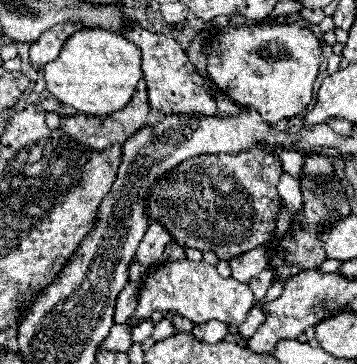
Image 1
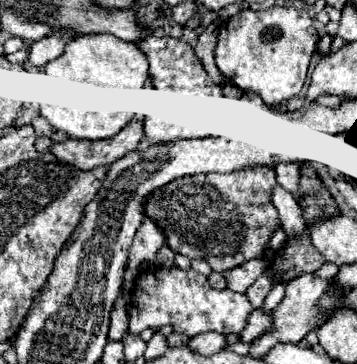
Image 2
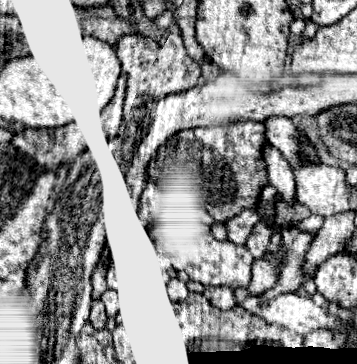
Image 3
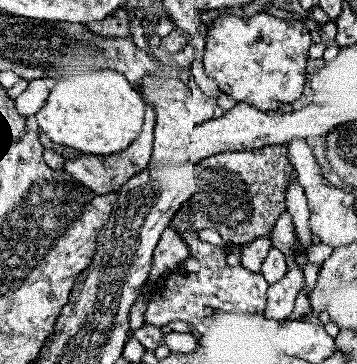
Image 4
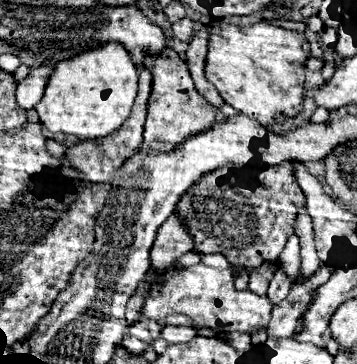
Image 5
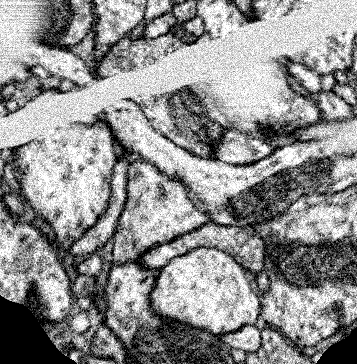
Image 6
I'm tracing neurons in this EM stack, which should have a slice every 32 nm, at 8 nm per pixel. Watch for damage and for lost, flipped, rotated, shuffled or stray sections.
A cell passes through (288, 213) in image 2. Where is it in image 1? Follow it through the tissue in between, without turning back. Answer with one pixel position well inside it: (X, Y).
(288, 190)

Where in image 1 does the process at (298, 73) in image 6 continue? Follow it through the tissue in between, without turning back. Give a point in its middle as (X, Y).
(165, 329)

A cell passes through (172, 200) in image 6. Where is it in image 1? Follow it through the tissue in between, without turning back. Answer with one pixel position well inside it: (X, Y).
(174, 85)

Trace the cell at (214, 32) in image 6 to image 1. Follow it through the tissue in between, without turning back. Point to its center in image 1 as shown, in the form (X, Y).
(194, 289)

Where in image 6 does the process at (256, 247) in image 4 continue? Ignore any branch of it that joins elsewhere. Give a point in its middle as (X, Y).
(195, 27)

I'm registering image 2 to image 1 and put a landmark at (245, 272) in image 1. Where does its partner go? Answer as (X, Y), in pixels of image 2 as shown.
(239, 283)

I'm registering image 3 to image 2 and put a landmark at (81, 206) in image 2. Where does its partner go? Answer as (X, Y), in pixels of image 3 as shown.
(41, 221)

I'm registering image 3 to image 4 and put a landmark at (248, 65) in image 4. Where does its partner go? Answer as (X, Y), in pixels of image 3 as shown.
(236, 35)

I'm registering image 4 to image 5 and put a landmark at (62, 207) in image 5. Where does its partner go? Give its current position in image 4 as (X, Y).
(62, 223)

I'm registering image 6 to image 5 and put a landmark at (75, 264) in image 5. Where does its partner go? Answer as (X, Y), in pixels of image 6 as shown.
(332, 197)

